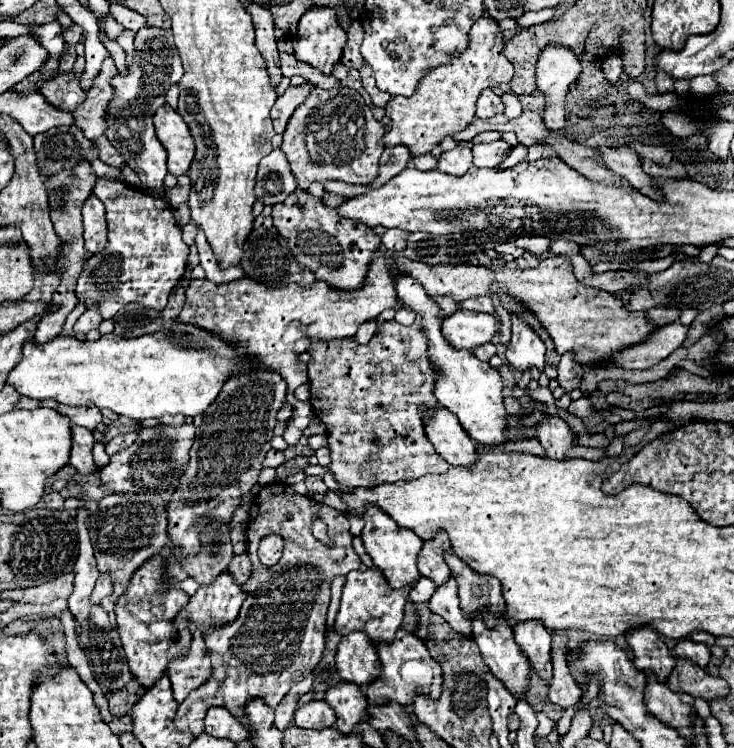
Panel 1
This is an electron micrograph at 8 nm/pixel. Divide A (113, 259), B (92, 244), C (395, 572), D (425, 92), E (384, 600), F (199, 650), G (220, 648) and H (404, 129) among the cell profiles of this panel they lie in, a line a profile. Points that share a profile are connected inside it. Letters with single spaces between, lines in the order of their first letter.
A
B
C
D H
E
F
G

